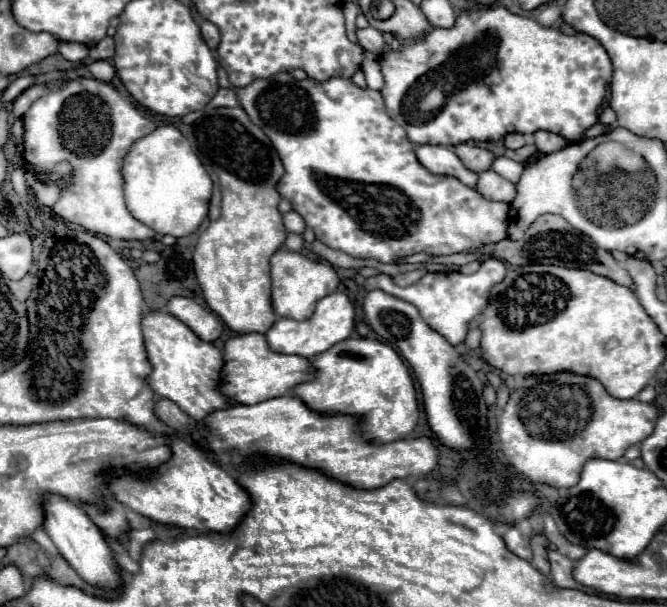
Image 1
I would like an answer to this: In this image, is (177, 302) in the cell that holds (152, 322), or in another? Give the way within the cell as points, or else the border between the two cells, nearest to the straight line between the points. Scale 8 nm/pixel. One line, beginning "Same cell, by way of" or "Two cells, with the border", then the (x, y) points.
Two cells, with the border (167, 311), (172, 316), (178, 318), (178, 320), (184, 322), (200, 340), (214, 343)

